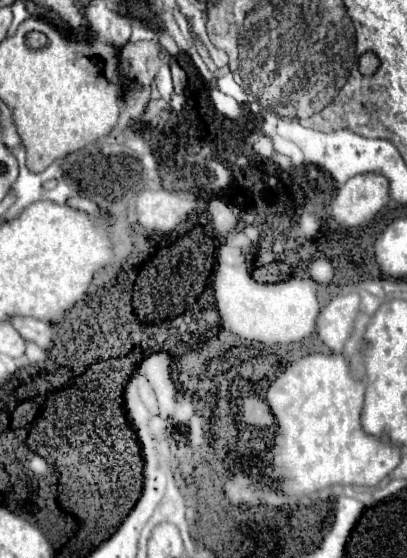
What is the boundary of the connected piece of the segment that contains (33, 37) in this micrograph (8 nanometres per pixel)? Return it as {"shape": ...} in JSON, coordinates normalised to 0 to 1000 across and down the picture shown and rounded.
{"shape":[[[69,57],[64,61],[64,79],[84,90],[103,90],[118,79],[118,68],[103,57]]]}

